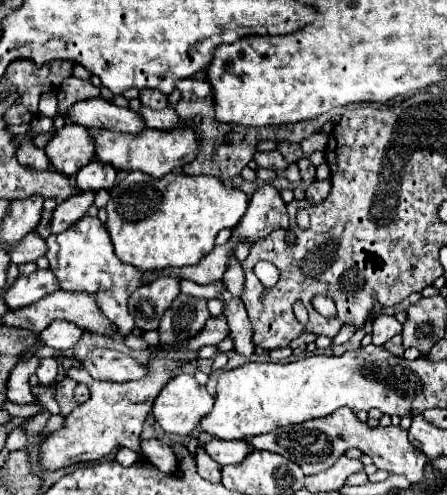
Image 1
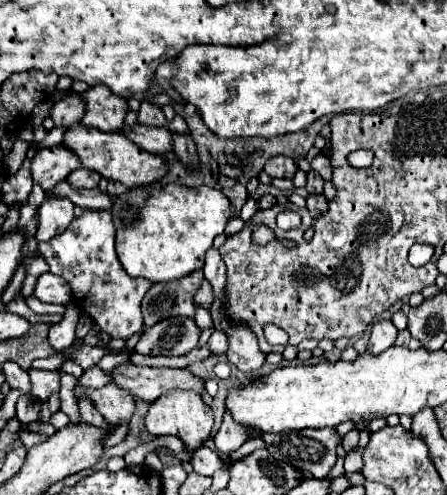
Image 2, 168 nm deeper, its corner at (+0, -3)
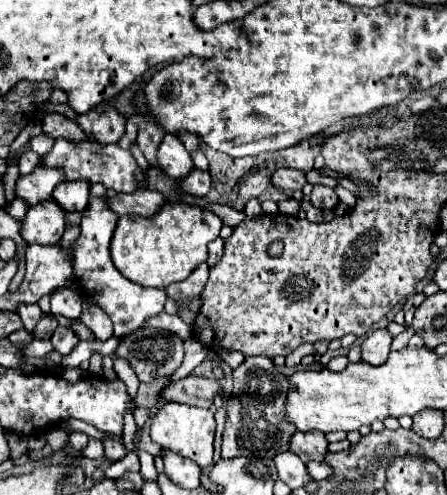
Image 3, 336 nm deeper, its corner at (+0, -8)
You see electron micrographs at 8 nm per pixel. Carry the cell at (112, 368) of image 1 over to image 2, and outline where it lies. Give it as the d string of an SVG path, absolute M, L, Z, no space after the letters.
M131 363L119 365L111 371L113 381L125 389L131 391L135 397L141 397L143 401L157 401L163 393L173 389L183 391L205 391L205 381L197 375L193 375L189 369L167 369L167 367L135 367Z

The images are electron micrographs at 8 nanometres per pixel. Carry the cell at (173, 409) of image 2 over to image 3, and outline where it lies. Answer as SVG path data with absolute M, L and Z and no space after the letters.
M169 402L151 420L151 440L153 442L185 458L195 460L201 468L209 466L213 460L213 436L215 436L215 418L211 410Z

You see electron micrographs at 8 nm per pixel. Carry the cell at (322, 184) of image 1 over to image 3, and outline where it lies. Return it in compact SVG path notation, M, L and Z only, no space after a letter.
M303 198L301 202L301 208L307 212L307 220L311 222L329 222L333 220L333 210L323 210L323 208L315 208L307 198Z

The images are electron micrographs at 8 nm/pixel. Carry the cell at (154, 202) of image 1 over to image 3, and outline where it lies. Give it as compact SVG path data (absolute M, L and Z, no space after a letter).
M165 202L159 208L159 212L149 218L135 216L135 214L127 214L119 218L111 240L111 258L115 268L131 282L149 288L167 288L173 282L185 280L201 262L207 260L207 244L219 236L221 228L223 228L221 218L211 210L191 206L185 202Z

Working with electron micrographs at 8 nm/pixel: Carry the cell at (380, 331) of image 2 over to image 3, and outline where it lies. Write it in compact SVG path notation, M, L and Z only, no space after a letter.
M375 330L371 336L367 336L361 344L361 352L363 352L363 360L379 366L387 360L389 350L391 350L391 334L387 330Z

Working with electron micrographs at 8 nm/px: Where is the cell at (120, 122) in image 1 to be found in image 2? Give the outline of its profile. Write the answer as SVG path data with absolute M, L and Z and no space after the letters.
M135 125L133 129L121 129L133 143L137 143L141 149L151 151L155 155L167 155L173 151L171 147L171 131L167 127L145 127L145 125Z

